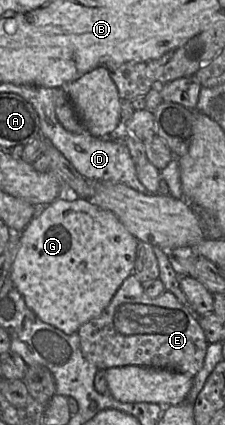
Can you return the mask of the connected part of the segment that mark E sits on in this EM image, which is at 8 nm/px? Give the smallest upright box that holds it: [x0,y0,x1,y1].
[78,273,208,377]

